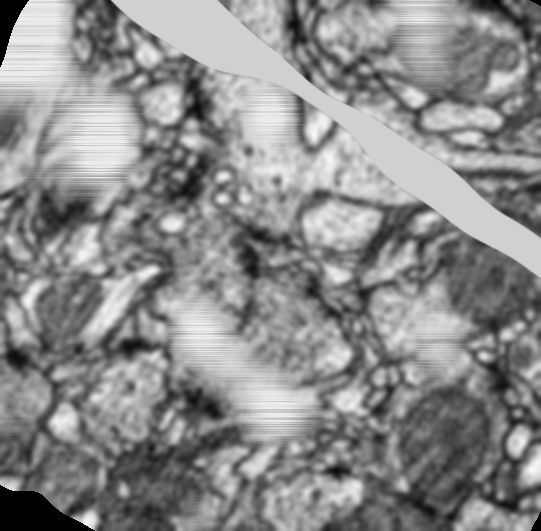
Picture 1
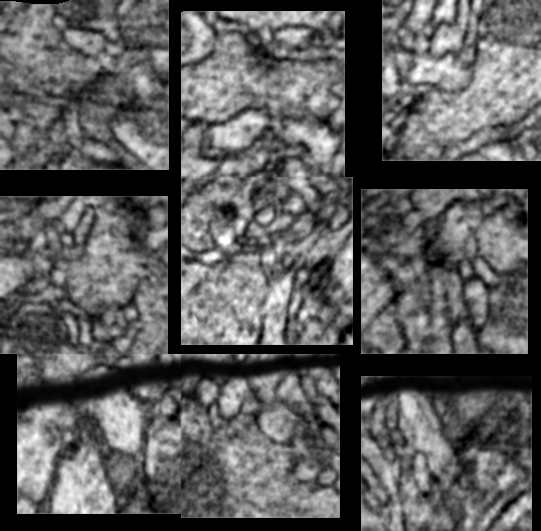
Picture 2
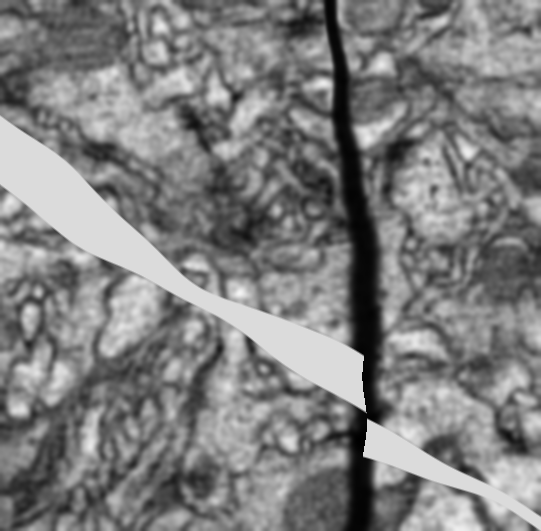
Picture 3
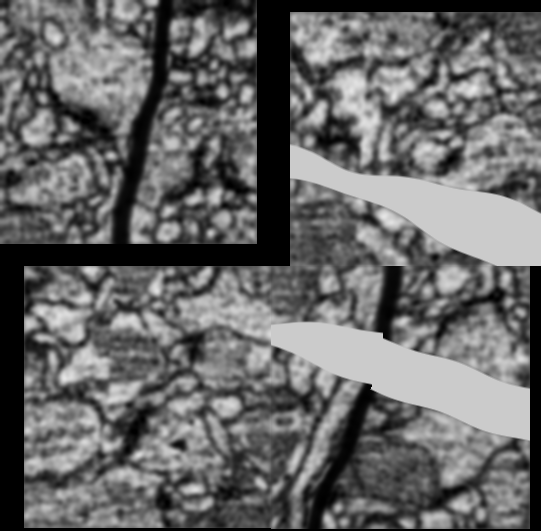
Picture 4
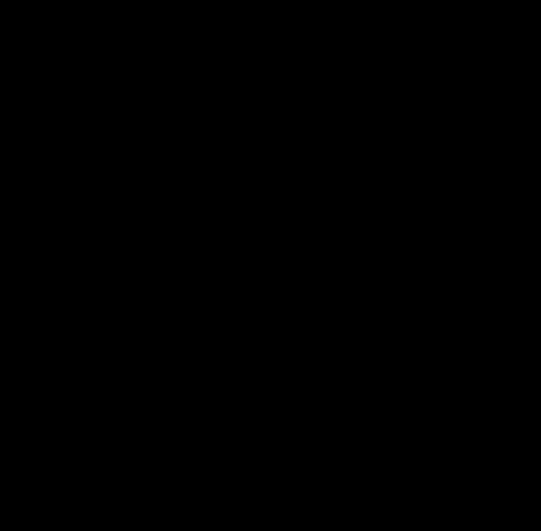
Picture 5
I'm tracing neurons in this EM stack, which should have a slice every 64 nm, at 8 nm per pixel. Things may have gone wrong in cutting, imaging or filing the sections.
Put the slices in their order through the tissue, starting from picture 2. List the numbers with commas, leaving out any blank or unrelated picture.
2, 3, 4, 1

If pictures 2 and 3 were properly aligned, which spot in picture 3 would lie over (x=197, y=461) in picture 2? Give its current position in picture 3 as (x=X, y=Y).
(x=318, y=492)

